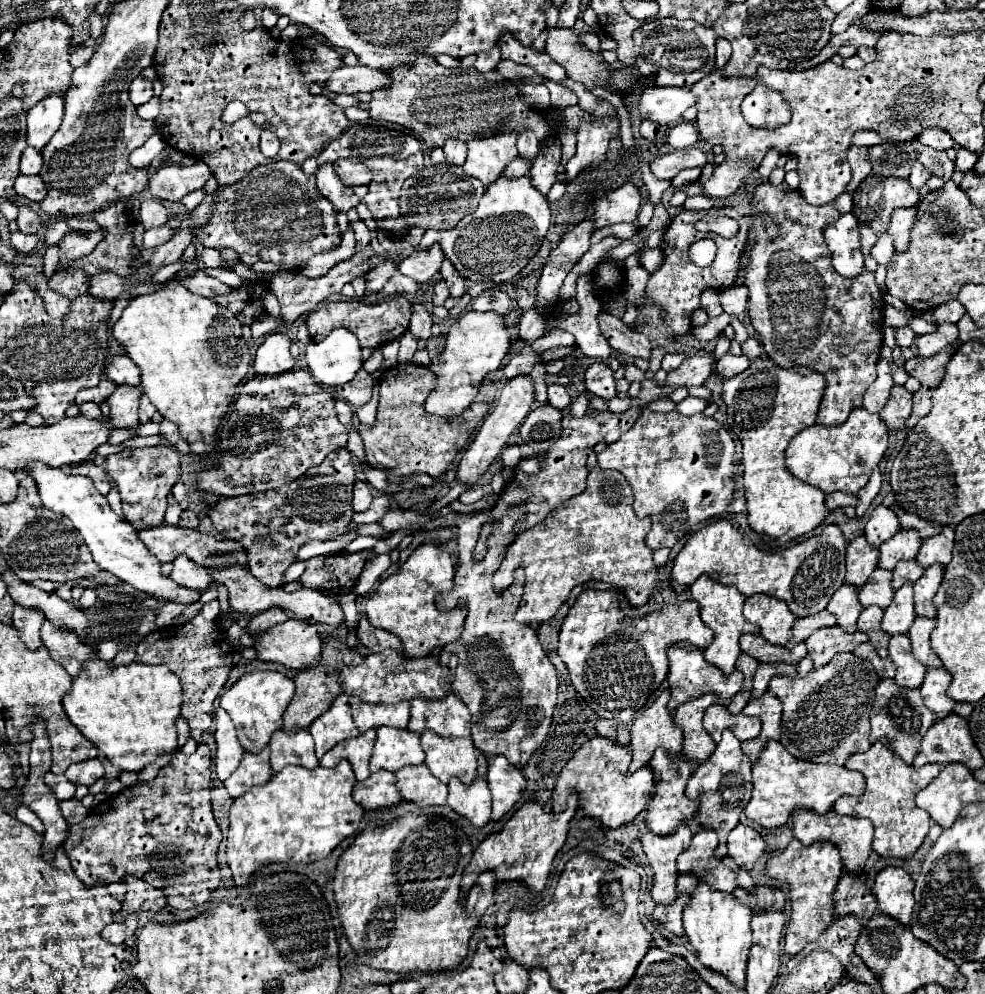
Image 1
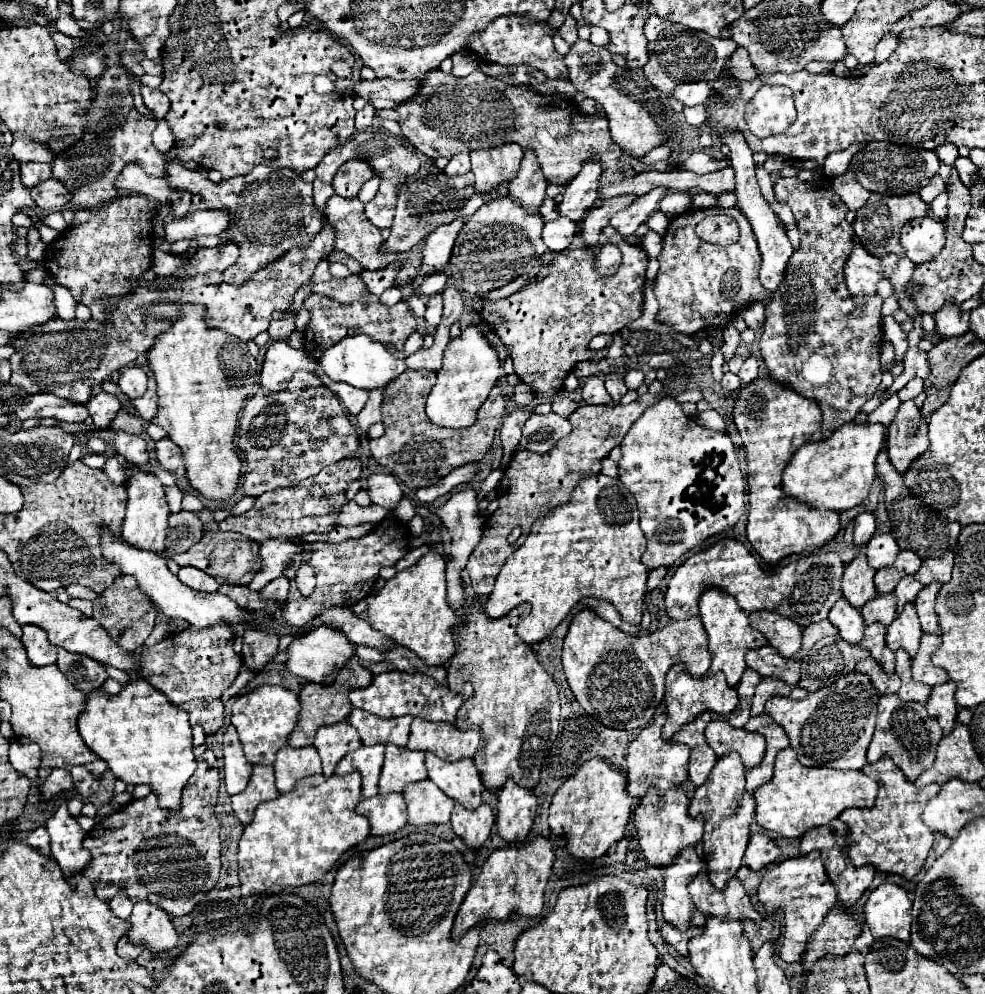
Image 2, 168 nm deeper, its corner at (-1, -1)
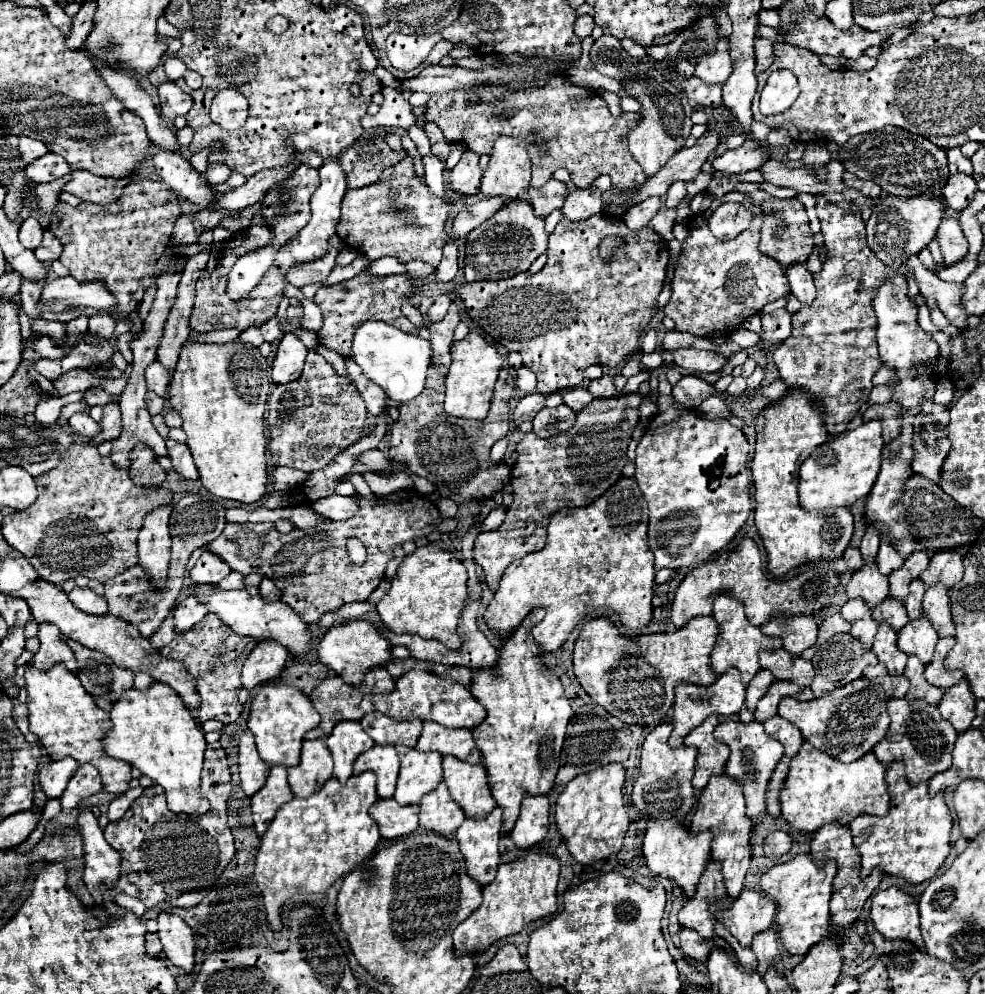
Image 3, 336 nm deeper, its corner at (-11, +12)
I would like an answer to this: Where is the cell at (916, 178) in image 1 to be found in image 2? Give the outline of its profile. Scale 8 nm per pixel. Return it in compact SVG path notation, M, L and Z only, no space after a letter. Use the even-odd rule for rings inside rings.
M937 174L925 188L921 188L921 192L919 192L919 196L927 202L927 204L931 204L941 192L945 192L945 182L941 180L941 176Z

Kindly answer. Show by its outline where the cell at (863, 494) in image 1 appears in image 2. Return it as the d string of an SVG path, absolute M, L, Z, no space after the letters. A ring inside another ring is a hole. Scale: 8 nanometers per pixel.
M863 512L855 518L855 546L861 548L865 546L871 538L873 538L873 532L875 532L877 524L875 524L875 516L871 512Z

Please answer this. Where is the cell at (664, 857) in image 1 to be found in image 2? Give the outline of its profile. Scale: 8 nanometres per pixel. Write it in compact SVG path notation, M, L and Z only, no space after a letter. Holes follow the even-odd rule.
M687 848L679 854L673 866L661 868L665 874L665 898L663 898L663 916L665 922L677 930L687 930L693 918L693 902L687 892L687 884L703 870L701 858L695 854L695 848Z

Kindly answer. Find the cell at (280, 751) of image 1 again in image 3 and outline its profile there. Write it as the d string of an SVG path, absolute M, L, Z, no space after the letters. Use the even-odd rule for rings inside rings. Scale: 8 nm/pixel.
M325 739L303 741L301 761L289 767L289 785L295 797L307 797L315 793L333 775L333 757Z

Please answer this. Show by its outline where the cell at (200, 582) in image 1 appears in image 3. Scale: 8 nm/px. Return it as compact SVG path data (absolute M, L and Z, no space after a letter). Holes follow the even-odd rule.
M205 551L195 567L189 571L189 577L197 583L211 583L211 585L217 585L221 579L225 579L225 575L229 575L231 569L213 553Z

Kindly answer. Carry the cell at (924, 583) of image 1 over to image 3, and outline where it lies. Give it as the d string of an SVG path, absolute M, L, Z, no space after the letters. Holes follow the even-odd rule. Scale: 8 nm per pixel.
M937 581L935 585L931 585L925 591L925 597L923 597L923 613L931 619L939 637L955 635L955 625L951 619L951 605L949 605L947 591L949 589L941 581Z

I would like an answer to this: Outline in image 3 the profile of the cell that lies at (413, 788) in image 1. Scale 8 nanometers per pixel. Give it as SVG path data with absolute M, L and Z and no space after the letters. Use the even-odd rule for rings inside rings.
M441 781L433 791L429 791L421 799L419 825L423 825L447 839L455 839L457 825L461 825L463 819L465 819L465 813L449 795L445 781Z

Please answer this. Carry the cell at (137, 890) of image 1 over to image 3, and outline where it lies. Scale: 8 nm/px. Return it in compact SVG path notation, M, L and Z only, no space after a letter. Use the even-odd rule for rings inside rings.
M161 911L157 917L159 923L159 941L163 945L163 953L165 957L181 967L185 973L193 971L195 965L195 943L193 943L193 931L191 927L175 913L169 911Z

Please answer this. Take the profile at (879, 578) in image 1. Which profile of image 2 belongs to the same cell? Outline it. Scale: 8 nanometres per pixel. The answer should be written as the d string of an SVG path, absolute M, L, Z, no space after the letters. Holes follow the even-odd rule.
M879 594L877 598L873 598L861 608L861 614L867 624L881 622L883 626L889 626L895 620L895 614L897 614L895 608L897 608L895 594Z

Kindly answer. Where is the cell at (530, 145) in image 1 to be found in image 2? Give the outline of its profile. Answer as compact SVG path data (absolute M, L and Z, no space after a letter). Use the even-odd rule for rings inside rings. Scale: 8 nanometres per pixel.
M525 150L519 176L509 184L509 196L515 202L519 202L519 206L523 206L525 210L537 212L547 198L545 188L547 188L547 180L543 178L543 172L539 170L535 152Z

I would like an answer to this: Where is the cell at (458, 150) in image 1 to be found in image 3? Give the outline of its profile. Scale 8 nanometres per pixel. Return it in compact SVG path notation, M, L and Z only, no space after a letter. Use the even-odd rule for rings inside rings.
M465 149L461 161L451 169L449 175L449 189L463 193L463 195L473 195L479 189L481 181L481 169L479 169L479 153Z

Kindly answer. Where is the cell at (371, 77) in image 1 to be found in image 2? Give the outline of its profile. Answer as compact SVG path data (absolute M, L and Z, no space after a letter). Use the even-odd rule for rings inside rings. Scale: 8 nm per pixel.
M377 78L373 82L361 80L355 86L355 94L365 100L375 98L391 98L395 102L407 102L407 98L415 98L419 92L419 80L393 80L393 78Z

